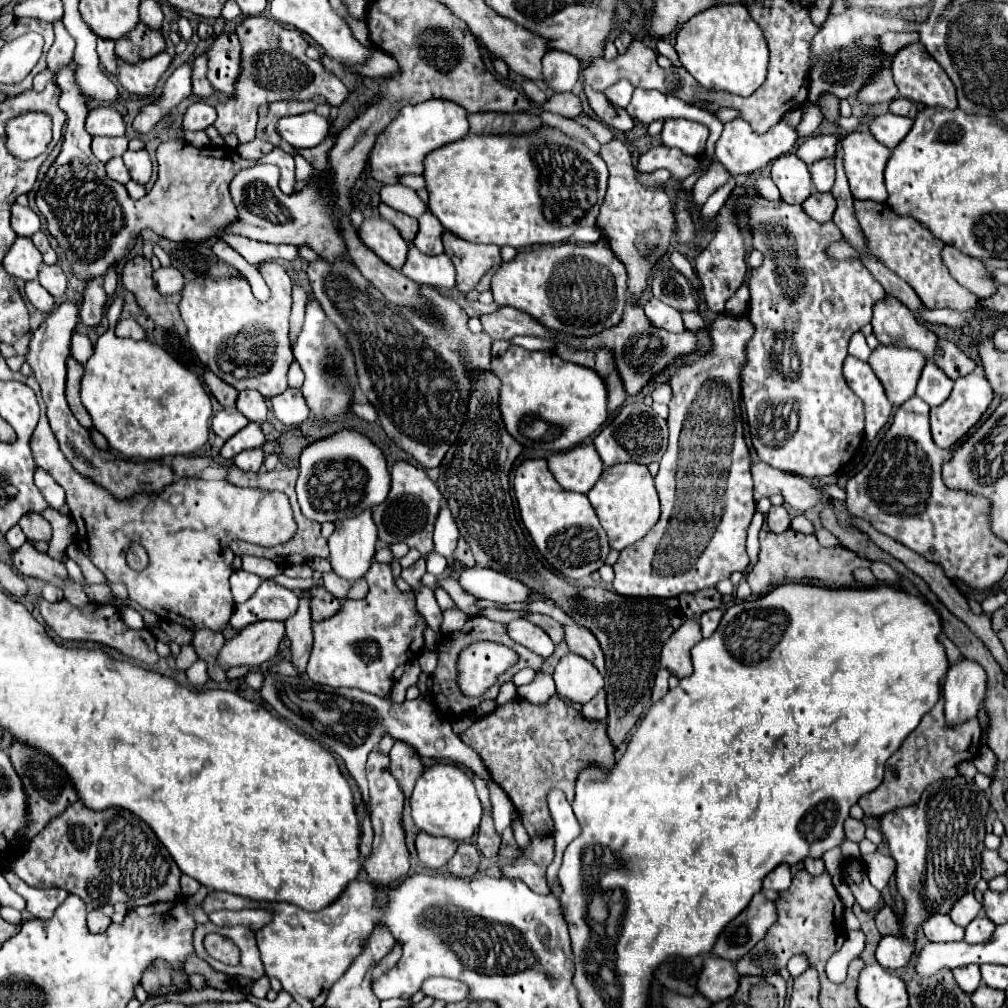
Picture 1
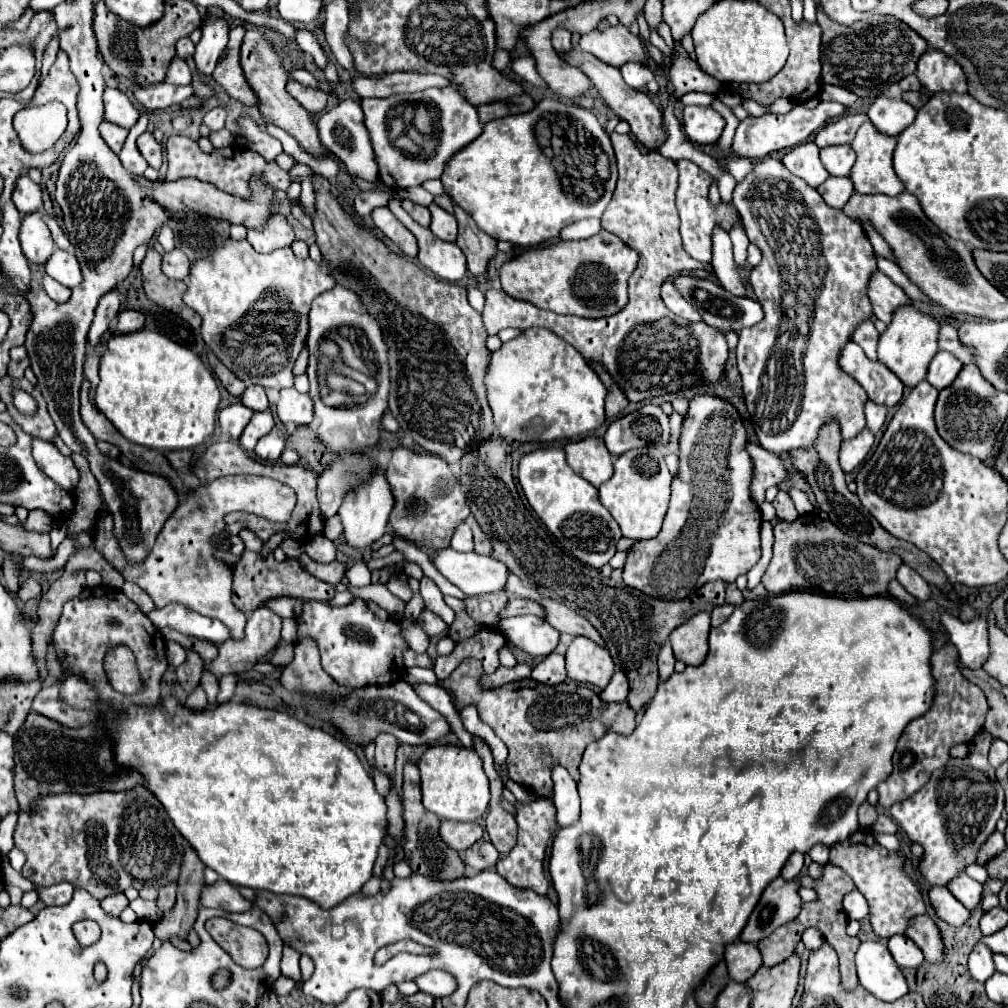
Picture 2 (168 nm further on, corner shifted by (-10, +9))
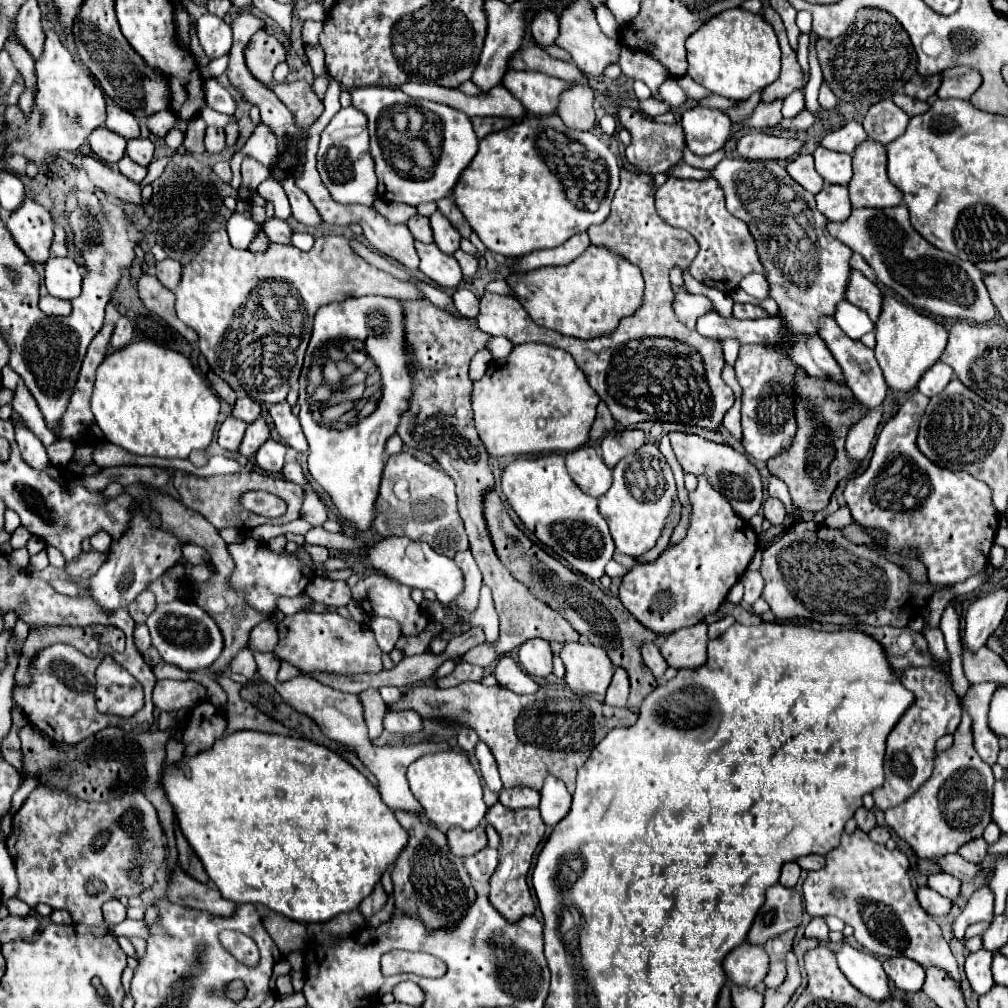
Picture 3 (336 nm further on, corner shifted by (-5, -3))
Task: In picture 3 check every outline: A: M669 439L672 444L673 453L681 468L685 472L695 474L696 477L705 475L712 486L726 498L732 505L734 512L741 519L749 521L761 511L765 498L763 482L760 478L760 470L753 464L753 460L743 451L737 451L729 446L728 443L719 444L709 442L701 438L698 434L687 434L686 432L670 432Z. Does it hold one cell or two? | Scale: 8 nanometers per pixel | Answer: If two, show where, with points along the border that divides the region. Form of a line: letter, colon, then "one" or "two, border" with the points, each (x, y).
A: one

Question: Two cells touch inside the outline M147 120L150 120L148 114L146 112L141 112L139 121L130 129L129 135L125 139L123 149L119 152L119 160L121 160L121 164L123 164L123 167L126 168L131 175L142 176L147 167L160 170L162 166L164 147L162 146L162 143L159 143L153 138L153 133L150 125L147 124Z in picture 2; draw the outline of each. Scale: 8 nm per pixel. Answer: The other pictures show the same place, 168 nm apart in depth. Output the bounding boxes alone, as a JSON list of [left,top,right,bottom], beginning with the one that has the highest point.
[[119,112,150,176],[136,128,164,170]]

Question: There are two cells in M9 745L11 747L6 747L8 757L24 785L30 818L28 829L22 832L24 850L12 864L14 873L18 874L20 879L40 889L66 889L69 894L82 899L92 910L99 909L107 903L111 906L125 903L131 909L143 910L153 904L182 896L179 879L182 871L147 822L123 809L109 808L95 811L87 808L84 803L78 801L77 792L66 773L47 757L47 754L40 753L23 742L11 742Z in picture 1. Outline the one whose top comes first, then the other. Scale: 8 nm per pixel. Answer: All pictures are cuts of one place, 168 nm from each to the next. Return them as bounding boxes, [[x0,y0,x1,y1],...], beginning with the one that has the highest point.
[[6,742,78,845],[12,800,182,910]]

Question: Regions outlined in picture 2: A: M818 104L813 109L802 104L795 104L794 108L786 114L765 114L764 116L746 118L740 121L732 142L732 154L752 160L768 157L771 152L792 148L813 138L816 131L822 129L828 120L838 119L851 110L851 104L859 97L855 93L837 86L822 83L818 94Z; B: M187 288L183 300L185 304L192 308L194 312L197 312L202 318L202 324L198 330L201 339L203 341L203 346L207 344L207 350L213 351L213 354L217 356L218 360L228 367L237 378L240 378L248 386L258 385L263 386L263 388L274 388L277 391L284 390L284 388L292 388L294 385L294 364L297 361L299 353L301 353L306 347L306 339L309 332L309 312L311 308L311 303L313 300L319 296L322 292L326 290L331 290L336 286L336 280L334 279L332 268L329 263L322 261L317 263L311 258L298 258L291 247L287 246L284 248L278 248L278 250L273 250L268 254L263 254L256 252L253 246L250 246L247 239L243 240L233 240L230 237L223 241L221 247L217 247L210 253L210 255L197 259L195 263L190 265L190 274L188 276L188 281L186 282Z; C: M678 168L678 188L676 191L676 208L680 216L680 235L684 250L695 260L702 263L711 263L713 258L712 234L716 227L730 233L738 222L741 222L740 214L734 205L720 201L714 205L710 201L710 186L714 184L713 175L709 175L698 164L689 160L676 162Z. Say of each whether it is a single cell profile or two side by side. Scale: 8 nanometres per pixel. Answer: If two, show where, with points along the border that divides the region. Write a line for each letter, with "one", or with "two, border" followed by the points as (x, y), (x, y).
A: two, border (819, 100), (839, 101), (847, 110)
B: one
C: one

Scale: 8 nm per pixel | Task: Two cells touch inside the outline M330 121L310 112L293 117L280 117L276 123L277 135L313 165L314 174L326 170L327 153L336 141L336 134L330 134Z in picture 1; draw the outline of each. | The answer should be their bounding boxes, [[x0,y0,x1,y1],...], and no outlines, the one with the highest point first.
[[276,112,330,150],[298,134,336,174]]

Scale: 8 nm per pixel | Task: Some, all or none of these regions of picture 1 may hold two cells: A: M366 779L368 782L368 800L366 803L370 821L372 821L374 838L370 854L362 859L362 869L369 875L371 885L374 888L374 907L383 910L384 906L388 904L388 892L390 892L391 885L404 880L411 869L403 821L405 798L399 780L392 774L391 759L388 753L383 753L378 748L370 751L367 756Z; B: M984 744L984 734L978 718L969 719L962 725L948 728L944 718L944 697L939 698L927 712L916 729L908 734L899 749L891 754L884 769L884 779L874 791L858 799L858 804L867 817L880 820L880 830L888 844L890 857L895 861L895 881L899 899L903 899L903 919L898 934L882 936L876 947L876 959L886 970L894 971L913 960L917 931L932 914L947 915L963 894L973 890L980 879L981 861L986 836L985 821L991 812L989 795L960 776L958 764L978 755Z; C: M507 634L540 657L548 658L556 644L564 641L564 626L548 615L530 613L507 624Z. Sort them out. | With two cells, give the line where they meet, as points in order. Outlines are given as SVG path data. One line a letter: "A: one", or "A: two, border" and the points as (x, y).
A: one
B: two, border (959, 776), (939, 779), (933, 782), (913, 804), (894, 808), (883, 813), (878, 818)
C: two, border (525, 618), (537, 624), (555, 644)

